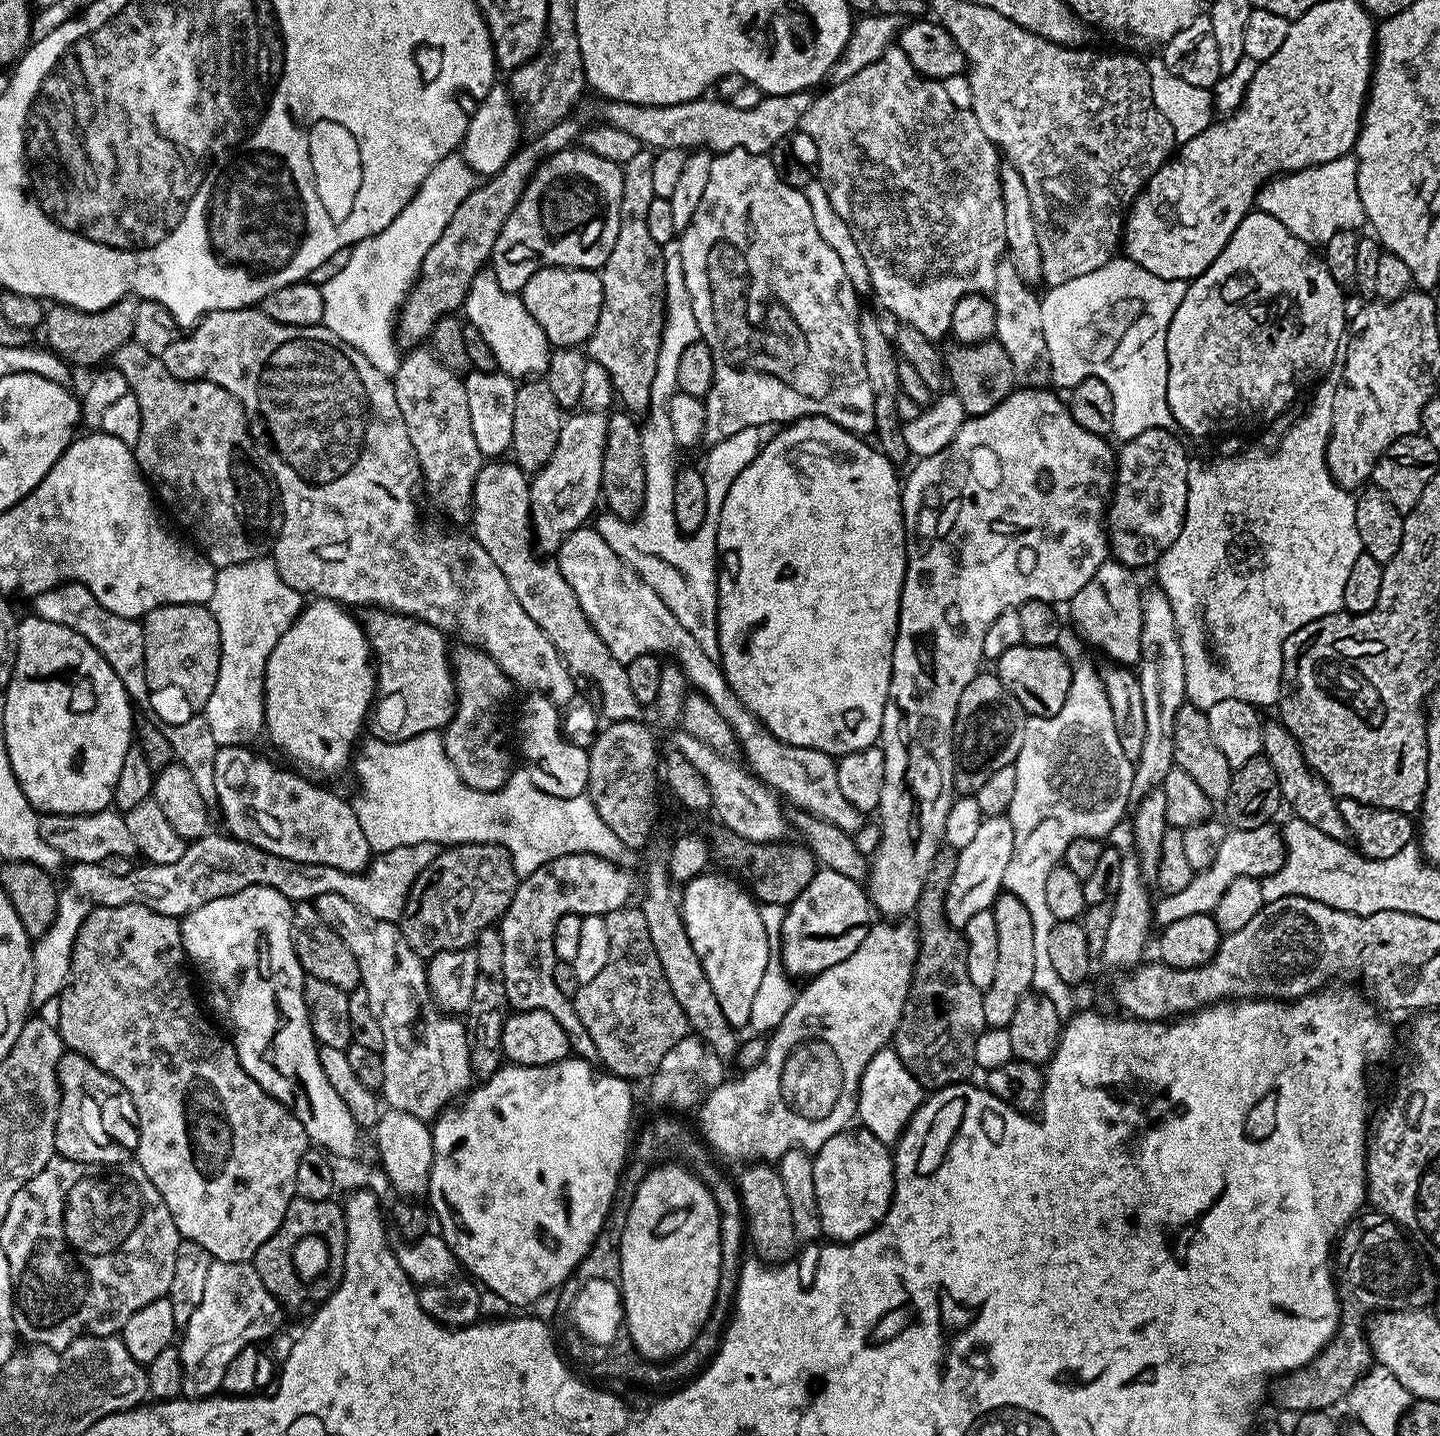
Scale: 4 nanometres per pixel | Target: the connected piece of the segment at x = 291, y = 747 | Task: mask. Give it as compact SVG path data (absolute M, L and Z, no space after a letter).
M313 599L296 617L296 621L286 630L286 634L282 634L282 638L278 638L278 646L274 646L274 650L270 654L270 658L266 662L266 670L264 671L264 727L266 736L289 756L296 764L301 764L304 768L309 768L312 772L336 772L348 760L348 755L352 752L352 743L356 740L356 735L360 732L360 727L365 727L366 721L370 716L370 709L374 703L376 695L376 670L374 667L374 657L372 649L368 643L367 636L359 619L356 620L351 616L349 609L345 605L337 604L334 600Z

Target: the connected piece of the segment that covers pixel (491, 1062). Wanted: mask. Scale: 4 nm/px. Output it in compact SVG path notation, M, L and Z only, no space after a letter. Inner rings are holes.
M499 927L482 930L474 947L478 954L478 978L474 981L474 994L470 998L466 1013L466 1028L470 1033L468 1053L472 1063L472 1075L477 1081L483 1082L489 1080L502 1067L500 1031L510 1015L510 1005L506 998L506 978L502 974L502 938Z

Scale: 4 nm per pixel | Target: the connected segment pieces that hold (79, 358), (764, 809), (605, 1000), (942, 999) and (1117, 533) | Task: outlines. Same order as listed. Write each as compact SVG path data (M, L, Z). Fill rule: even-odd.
M125 298L97 312L83 312L65 304L53 303L45 311L42 325L42 333L44 332L45 338L48 339L47 347L69 365L99 365L113 356L118 346L132 340L136 305L135 299Z
M681 730L673 731L671 735L673 735L671 747L680 752L682 758L686 758L686 762L690 762L694 770L698 770L698 774L702 774L712 795L711 811L716 812L717 818L724 823L721 825L727 831L738 834L743 840L749 840L755 844L774 844L787 837L784 835L788 830L790 832L790 824L786 814L784 818L784 812L776 802L777 797L772 795L760 780L743 767L738 768L733 759L722 757L694 736Z
M625 906L604 916L610 938L610 958L606 958L606 966L602 966L601 972L591 982L580 985L571 1001L578 1018L582 1018L582 1026L586 1026L586 1034L590 1034L594 1041L596 1060L604 1063L611 1075L620 1076L629 1082L644 1082L655 1074L662 1058L666 1058L666 1053L689 1035L690 1029L687 1016L671 993L658 955L650 942L646 915L640 906L632 907Z
M944 846L937 852L934 862L930 862L930 870L926 874L926 882L922 882L922 894L914 909L914 927L918 933L920 949L916 954L916 965L912 971L912 985L908 991L908 1000L900 1015L894 1037L894 1051L898 1058L914 1074L914 1078L925 1089L935 1090L947 1088L950 1084L965 1083L965 1079L976 1068L974 1058L974 1042L978 1042L984 1023L984 997L981 989L970 982L970 970L966 970L966 954L964 953L964 937L961 929L953 928L944 914L946 894L950 890L950 878L954 878L956 852Z
M1167 428L1146 430L1146 434L1138 434L1138 438L1123 441L1115 453L1106 531L1111 559L1128 569L1155 565L1174 538L1178 538L1184 525L1190 461L1175 435L1175 431Z

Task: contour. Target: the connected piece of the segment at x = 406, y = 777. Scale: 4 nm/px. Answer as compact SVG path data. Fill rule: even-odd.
M440 732L418 734L393 744L368 738L360 752L356 772L360 775L360 797L354 800L356 817L362 826L362 834L366 834L366 842L370 842L376 854L394 850L403 844L420 842L438 843L441 846L496 844L508 852L517 877L520 878L566 854L585 852L613 862L624 862L630 856L630 849L622 842L622 838L618 838L618 834L614 834L614 830L610 830L610 826L606 826L606 822L602 822L598 810L594 810L594 802L586 794L546 794L538 790L534 782L530 782L527 770L513 771L497 792L483 792L466 786L444 752L444 738Z

